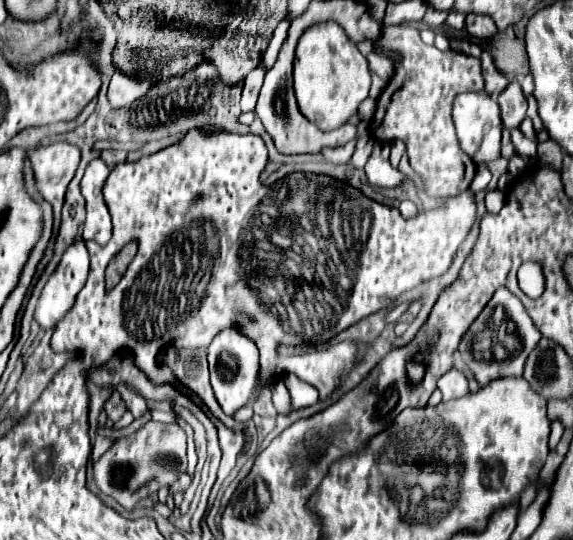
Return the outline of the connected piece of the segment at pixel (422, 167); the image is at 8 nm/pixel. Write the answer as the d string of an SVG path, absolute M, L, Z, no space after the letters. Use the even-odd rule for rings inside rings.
M410 25L384 27L380 45L400 53L402 59L396 63L396 73L378 99L376 115L384 115L384 119L372 123L374 137L404 141L408 161L424 179L428 195L460 195L474 179L474 161L458 145L452 123L452 101L464 91L484 91L480 61L456 51L442 53L436 47L424 45L418 29Z

